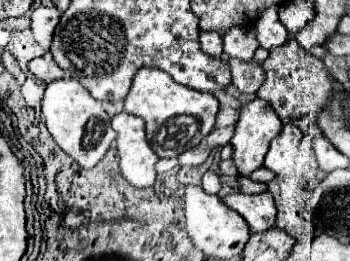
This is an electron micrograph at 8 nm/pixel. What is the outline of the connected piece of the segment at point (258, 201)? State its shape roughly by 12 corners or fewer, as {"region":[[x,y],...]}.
{"region":[[268,191],[226,195],[224,203],[246,219],[252,233],[274,227]]}

